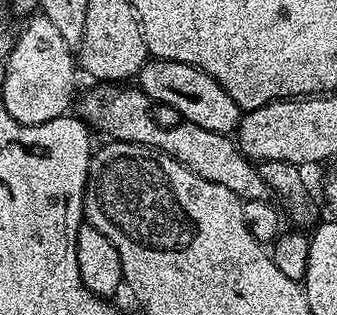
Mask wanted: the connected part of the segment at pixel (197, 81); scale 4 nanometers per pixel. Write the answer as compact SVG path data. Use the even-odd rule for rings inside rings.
M150 58L142 66L138 77L138 87L148 99L157 105L165 104L176 112L181 112L183 119L194 126L202 126L202 130L214 130L225 134L235 133L240 127L242 109L202 70L190 66L186 62L174 62L173 60L158 60Z

